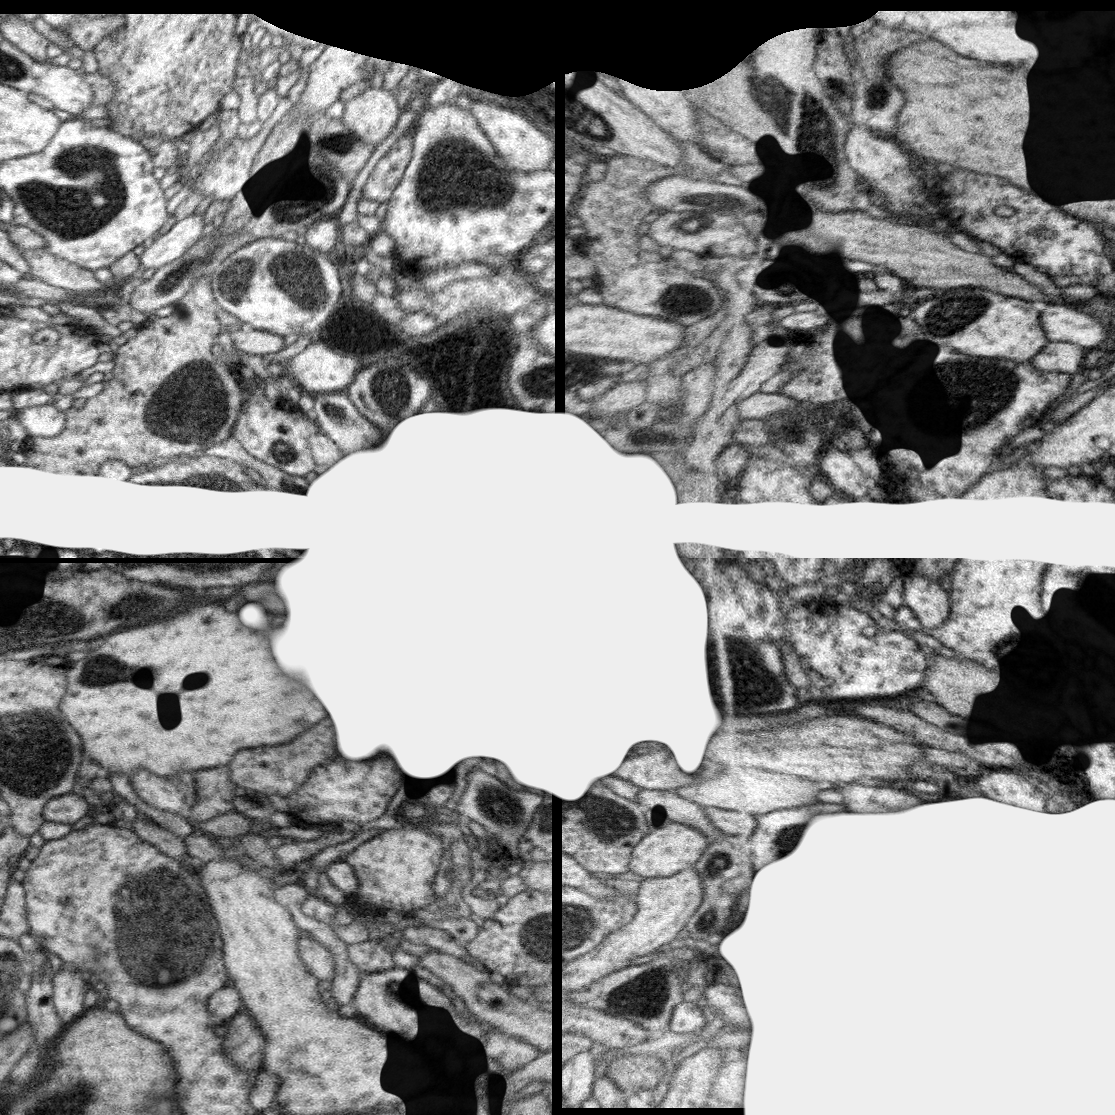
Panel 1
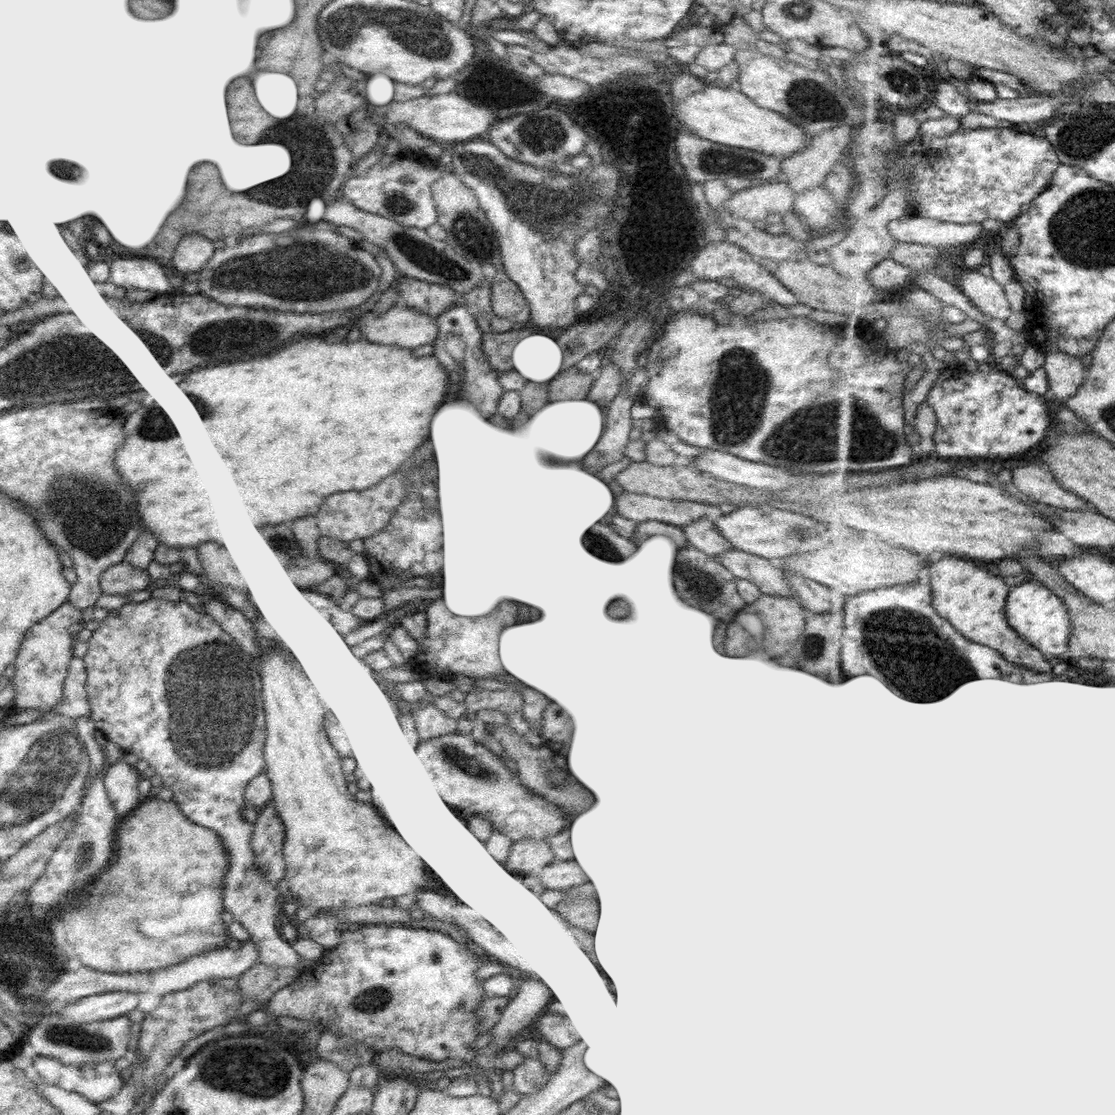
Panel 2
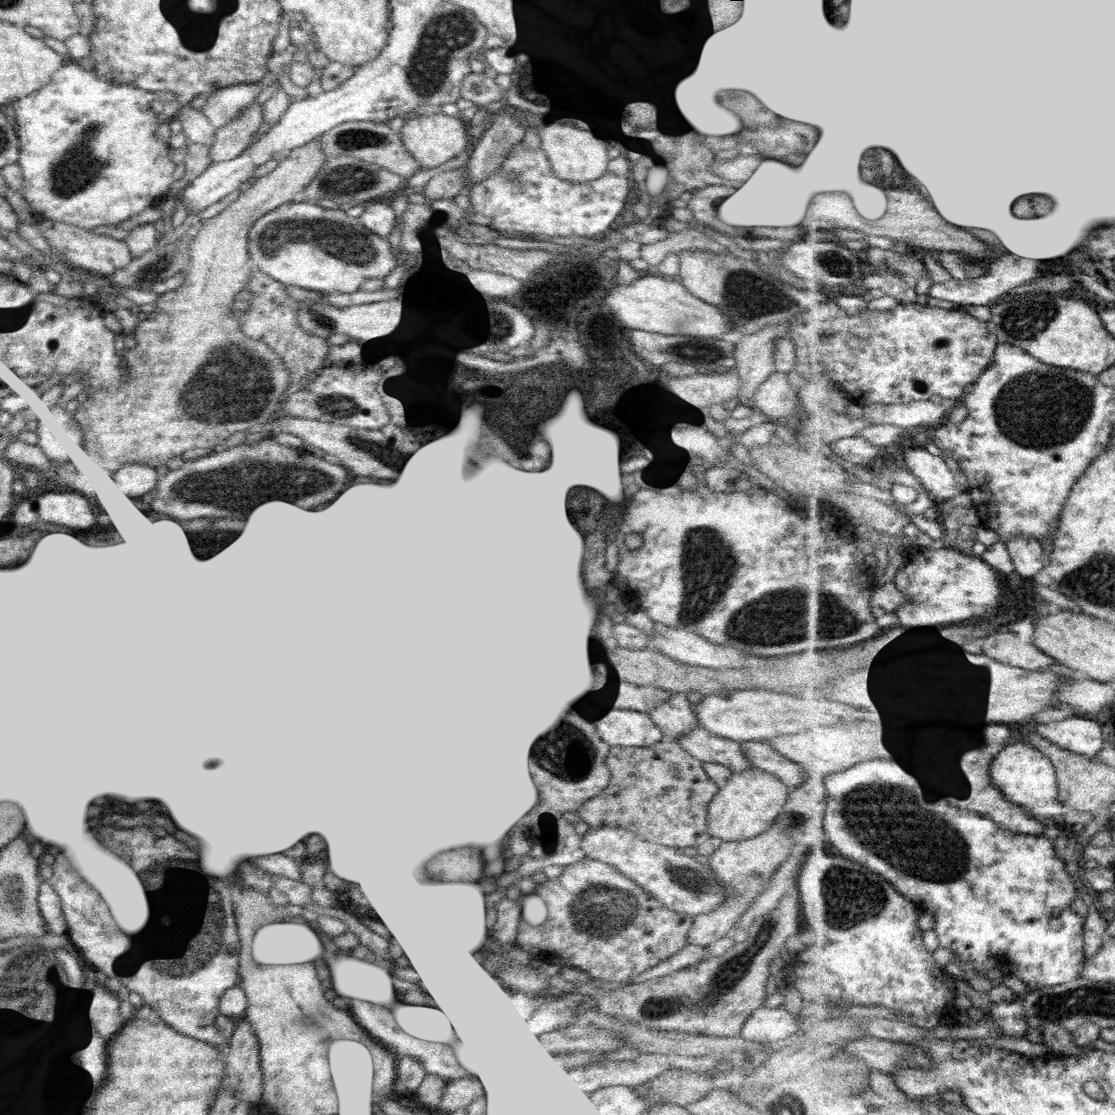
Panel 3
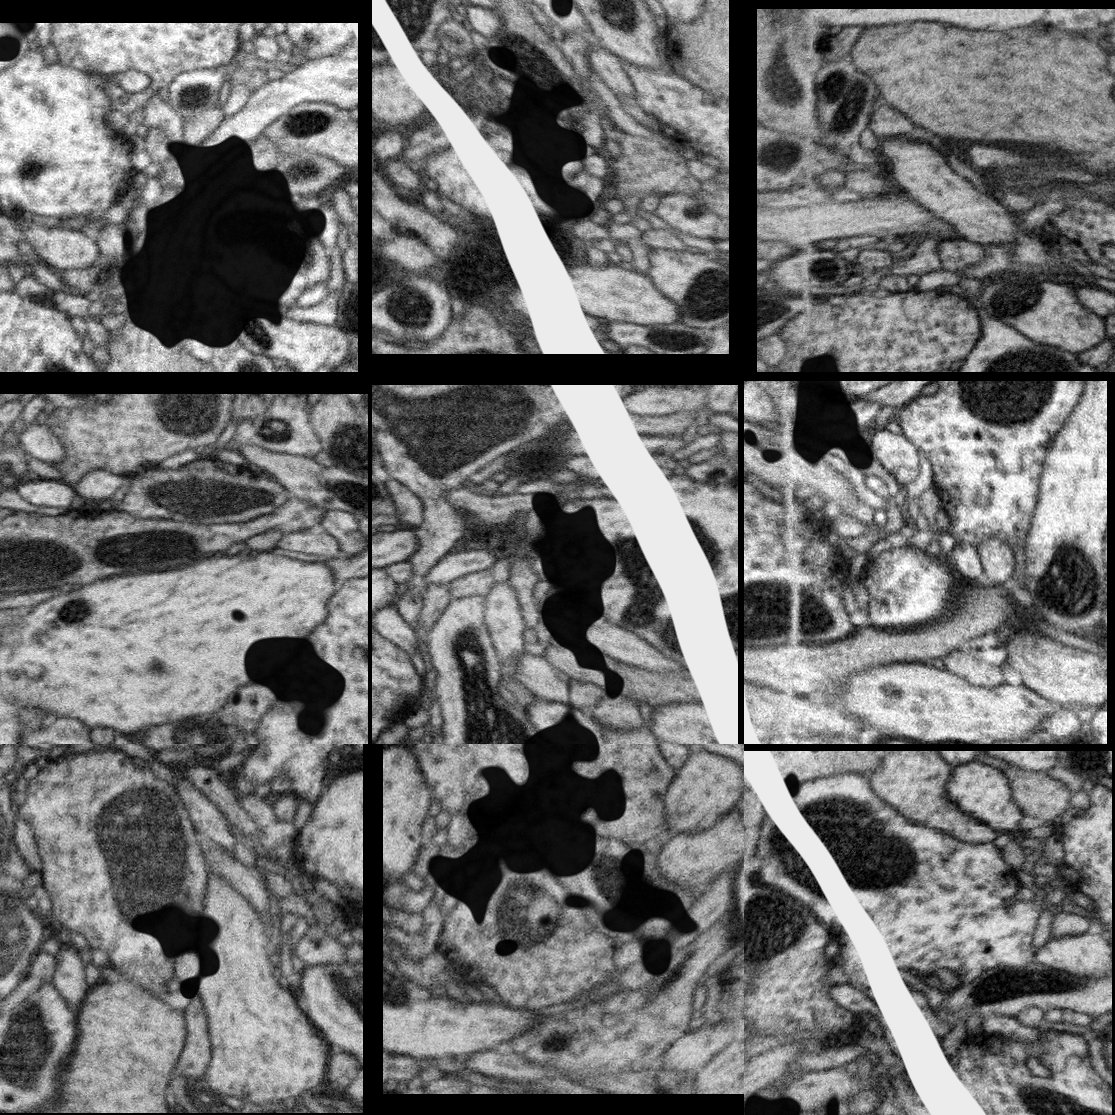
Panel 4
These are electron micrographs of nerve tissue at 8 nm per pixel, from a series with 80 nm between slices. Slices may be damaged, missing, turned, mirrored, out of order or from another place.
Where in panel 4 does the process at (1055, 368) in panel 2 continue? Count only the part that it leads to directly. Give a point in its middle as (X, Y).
(998, 560)

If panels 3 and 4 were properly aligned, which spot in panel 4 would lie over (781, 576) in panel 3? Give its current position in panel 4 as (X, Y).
(764, 564)

